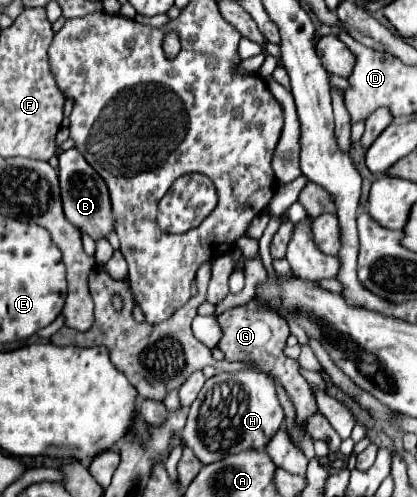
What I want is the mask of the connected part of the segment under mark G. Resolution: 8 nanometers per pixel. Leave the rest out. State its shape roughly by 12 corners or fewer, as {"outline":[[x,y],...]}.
{"outline":[[247,302],[219,314],[227,362],[275,378],[295,426],[319,412],[299,362],[283,352],[289,326]]}

